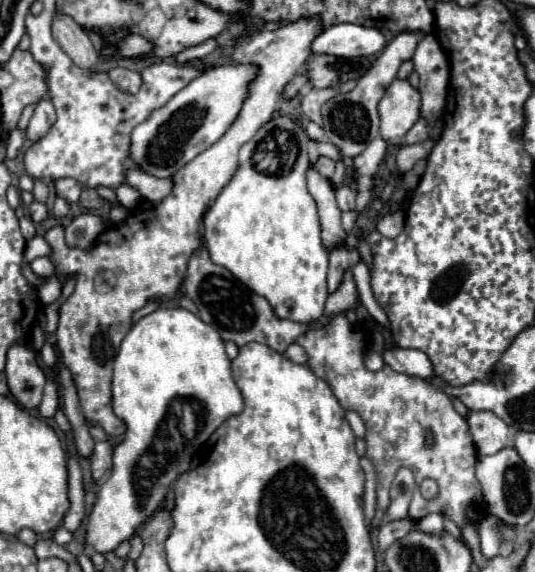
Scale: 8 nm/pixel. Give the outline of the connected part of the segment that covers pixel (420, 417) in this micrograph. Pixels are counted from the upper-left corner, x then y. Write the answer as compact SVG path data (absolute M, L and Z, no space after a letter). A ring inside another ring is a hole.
M346 313L334 315L328 325L320 329L308 329L296 339L296 343L306 351L312 373L332 387L342 407L356 411L366 423L366 457L370 457L376 467L378 507L382 511L390 507L390 483L396 471L400 467L408 467L414 471L416 483L432 477L440 485L438 499L434 501L426 501L418 489L414 491L408 519L420 521L428 513L442 513L460 529L482 519L484 499L474 477L474 441L466 419L454 409L448 395L438 393L438 387L422 381L420 377L406 377L404 373L394 371L390 365L384 365L380 371L368 371L364 365L364 353L368 347L366 331L362 327L348 325ZM428 435L434 437L432 447L426 447Z

